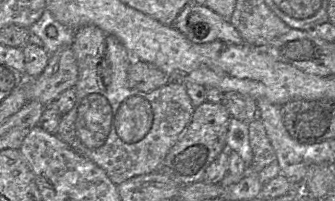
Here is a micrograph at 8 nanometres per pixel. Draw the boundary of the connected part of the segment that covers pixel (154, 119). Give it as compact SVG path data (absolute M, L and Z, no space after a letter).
M94 25L79 28L75 32L71 48L78 67L78 80L74 87L76 102L73 108L61 117L56 132L58 138L76 153L101 167L116 185L132 177L158 171L193 116L195 107L185 84L169 82L149 93L131 87L128 69L133 58L115 36Z

